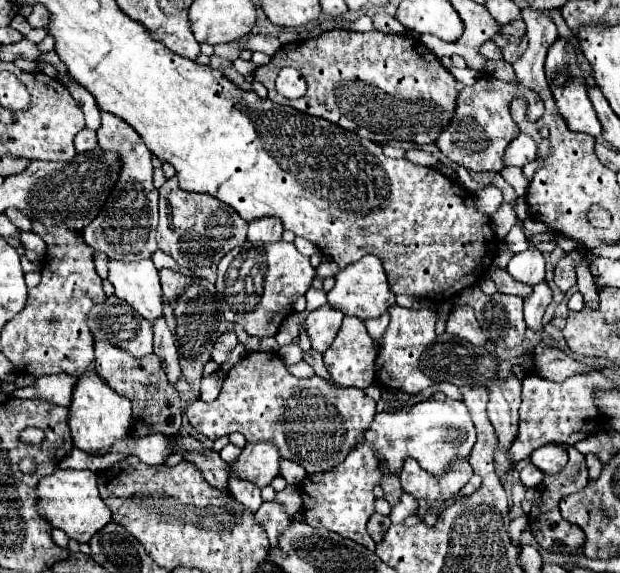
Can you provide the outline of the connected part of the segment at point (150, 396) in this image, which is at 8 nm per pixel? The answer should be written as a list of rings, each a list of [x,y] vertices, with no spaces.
[[[103,341],[95,343],[95,373],[121,397],[127,397],[133,405],[129,437],[141,439],[151,433],[169,433],[177,435],[181,429],[181,401],[175,385],[169,385],[161,361],[157,355],[145,355],[141,359],[129,357],[123,349],[105,345]]]

